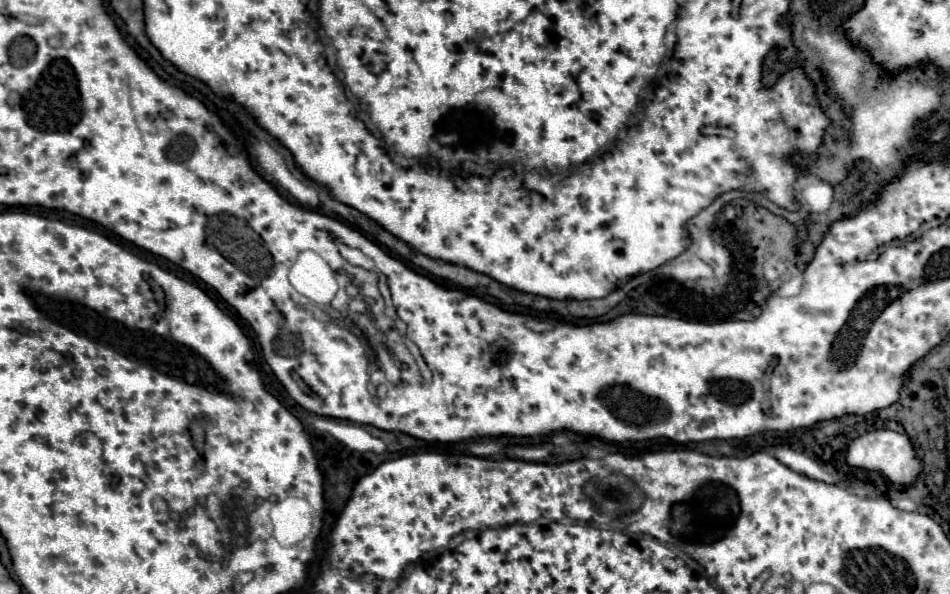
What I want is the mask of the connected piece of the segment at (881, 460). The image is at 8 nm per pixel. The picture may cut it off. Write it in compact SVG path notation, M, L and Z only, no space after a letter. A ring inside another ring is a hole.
M876 430L876 432L868 432L864 436L858 436L850 444L848 454L846 454L846 460L848 460L850 466L856 466L856 468L878 470L888 480L898 482L898 484L910 484L920 474L920 462L914 456L914 448L912 448L908 436L906 434L892 432L892 430Z

